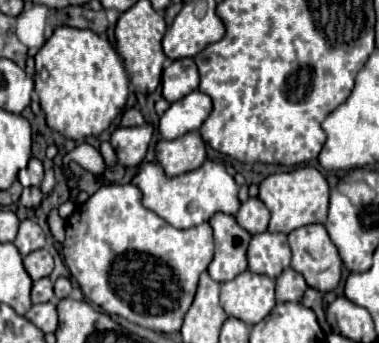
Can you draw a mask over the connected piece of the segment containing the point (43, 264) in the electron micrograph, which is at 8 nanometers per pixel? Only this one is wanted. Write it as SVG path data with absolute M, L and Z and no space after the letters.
M42 248L42 250L30 252L28 256L24 256L24 268L32 280L40 280L44 276L50 276L50 272L54 268L54 260L52 260L50 252Z

